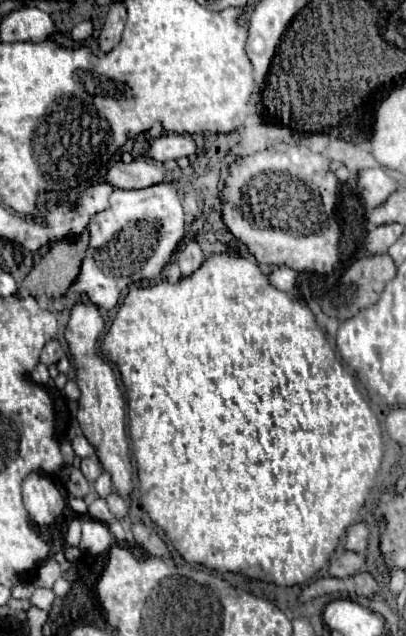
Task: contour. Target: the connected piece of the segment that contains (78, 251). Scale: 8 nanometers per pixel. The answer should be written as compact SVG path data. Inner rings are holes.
M85 231L77 241L55 243L47 255L31 269L31 273L21 283L17 297L61 297L77 281L81 271L81 261L85 257L89 243L89 233Z

